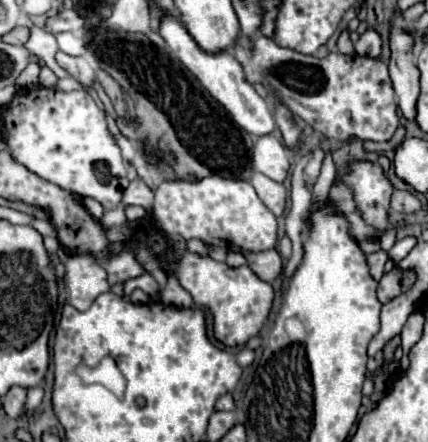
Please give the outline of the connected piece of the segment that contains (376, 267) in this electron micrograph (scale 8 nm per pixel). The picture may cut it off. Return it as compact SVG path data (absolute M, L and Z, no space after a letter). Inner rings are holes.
M378 250L374 254L368 256L368 266L370 266L370 274L380 280L380 276L384 274L384 262L388 260L388 254L384 250Z

